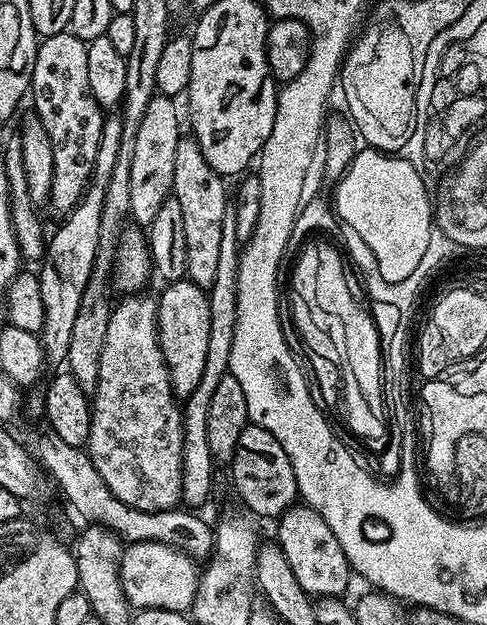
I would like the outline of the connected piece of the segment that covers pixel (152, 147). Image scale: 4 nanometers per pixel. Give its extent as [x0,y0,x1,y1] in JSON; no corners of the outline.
[129,93,181,227]

